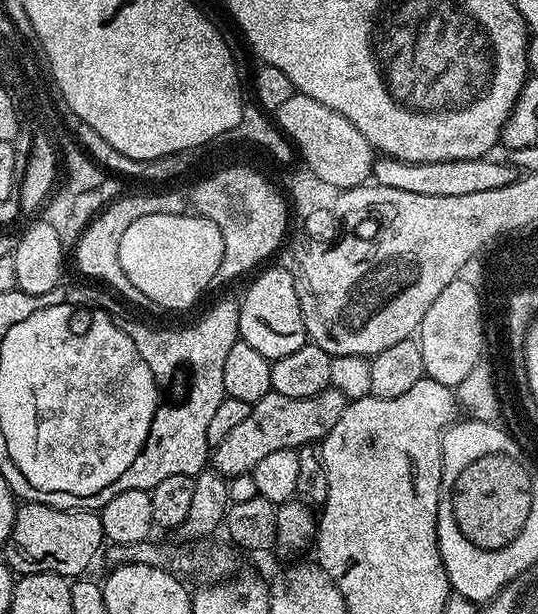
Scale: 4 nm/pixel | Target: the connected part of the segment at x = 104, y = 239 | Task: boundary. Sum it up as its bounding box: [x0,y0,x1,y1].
[71,194,149,304]

